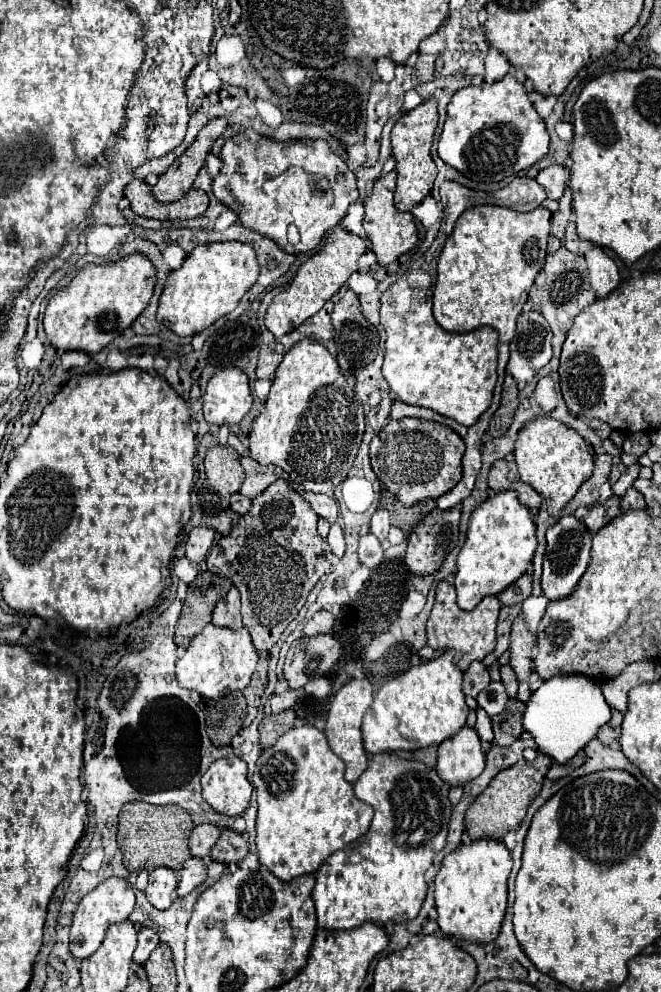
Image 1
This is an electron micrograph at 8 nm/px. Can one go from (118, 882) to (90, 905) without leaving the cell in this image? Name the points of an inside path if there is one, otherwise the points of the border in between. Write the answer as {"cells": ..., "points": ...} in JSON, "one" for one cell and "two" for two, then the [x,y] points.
{"cells":"one","points":[[112,899],[89,901]]}

